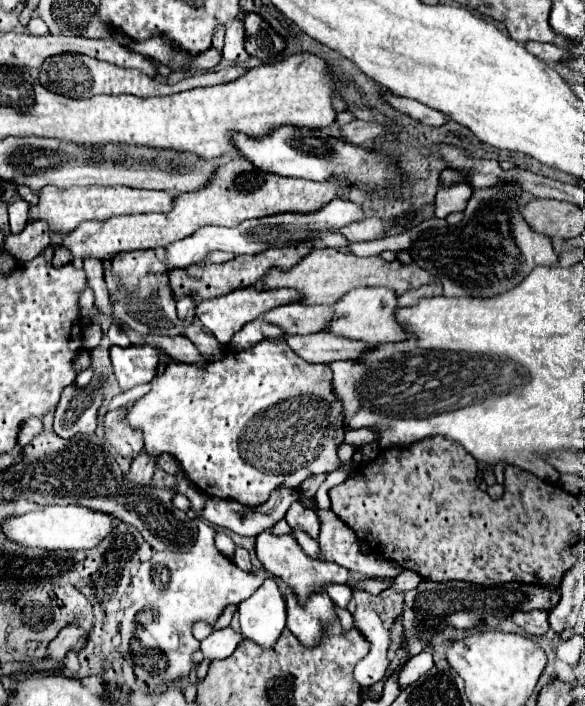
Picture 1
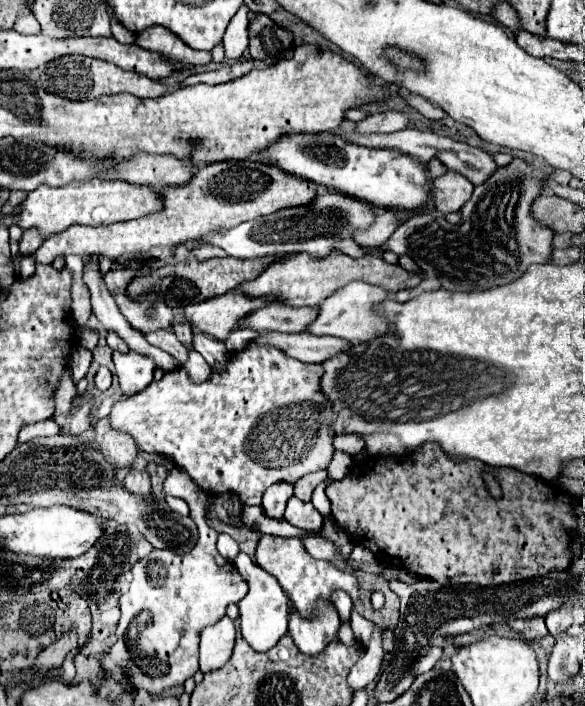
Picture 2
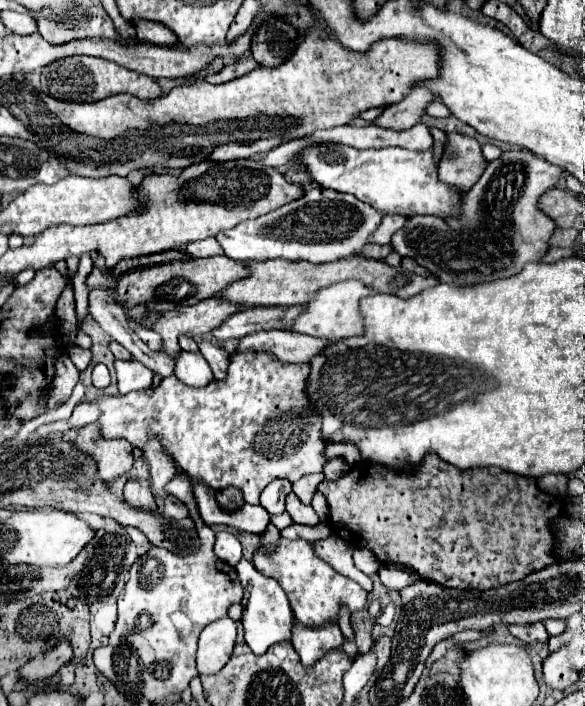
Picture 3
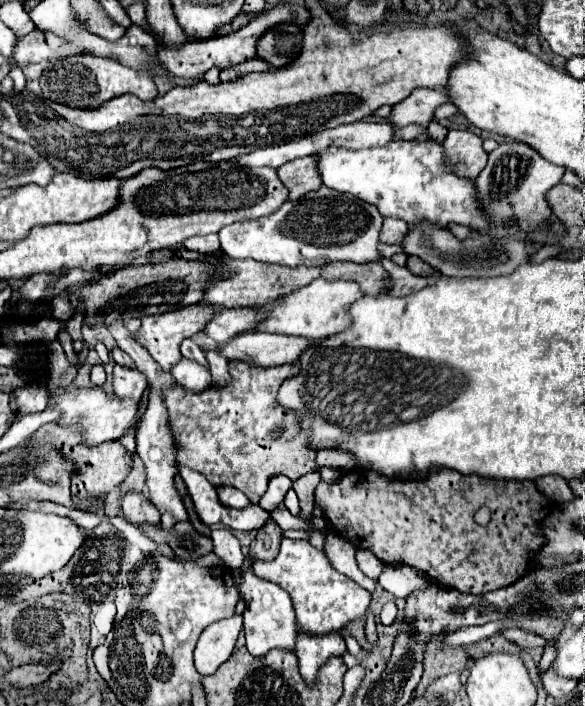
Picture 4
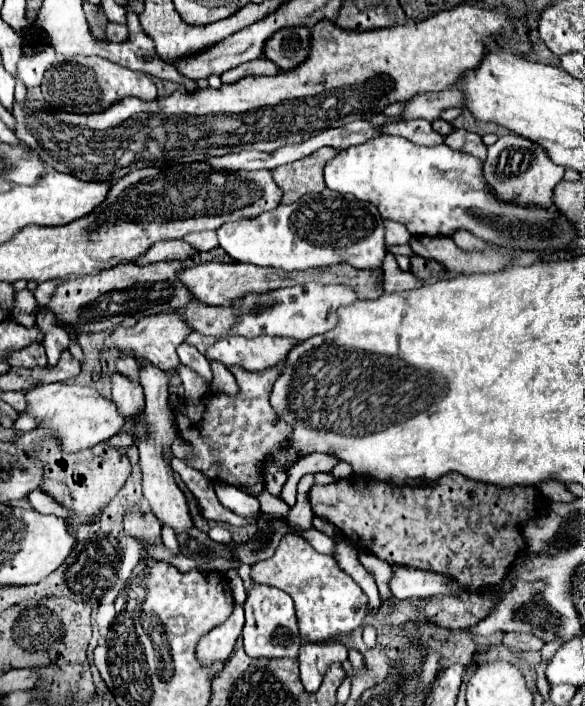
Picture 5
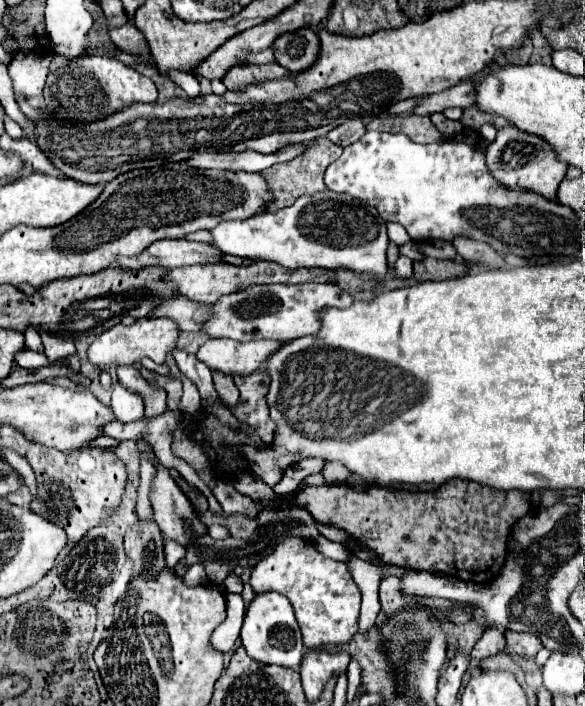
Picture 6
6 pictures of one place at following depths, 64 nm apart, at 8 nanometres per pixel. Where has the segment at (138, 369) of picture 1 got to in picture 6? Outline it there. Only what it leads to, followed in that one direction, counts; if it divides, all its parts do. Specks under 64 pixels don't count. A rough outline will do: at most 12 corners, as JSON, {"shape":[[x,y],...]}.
{"shape":[[114,384],[112,412],[128,424],[142,418],[144,406],[124,386]]}

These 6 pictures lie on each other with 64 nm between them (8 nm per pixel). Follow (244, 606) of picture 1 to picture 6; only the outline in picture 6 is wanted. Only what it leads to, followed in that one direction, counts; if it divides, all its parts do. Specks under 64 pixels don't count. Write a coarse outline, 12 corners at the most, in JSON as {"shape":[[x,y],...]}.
{"shape":[[278,592],[256,594],[240,638],[256,662],[300,670],[306,650]]}

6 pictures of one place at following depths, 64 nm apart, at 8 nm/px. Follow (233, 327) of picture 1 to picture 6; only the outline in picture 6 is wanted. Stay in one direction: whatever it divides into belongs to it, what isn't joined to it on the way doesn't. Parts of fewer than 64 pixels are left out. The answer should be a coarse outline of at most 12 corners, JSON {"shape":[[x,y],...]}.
{"shape":[[168,318],[116,324],[90,344],[100,370],[144,356],[162,364],[178,326]]}

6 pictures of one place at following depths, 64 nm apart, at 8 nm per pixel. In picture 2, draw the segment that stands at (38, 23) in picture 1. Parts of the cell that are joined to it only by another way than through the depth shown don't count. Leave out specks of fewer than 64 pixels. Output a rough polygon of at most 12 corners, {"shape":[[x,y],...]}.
{"shape":[[20,12],[14,30],[20,34],[38,34],[40,24],[32,12]]}

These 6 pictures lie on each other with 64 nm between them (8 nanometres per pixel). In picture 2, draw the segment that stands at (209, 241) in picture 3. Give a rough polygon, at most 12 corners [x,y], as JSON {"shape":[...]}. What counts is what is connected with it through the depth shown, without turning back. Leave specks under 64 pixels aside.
{"shape":[[202,244],[194,248],[198,260],[226,256],[222,248],[214,244]]}

